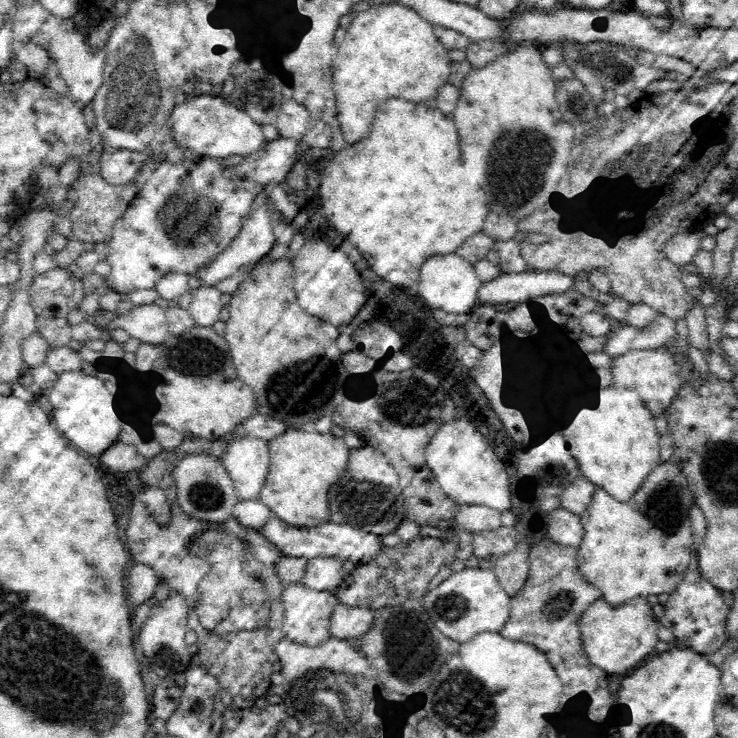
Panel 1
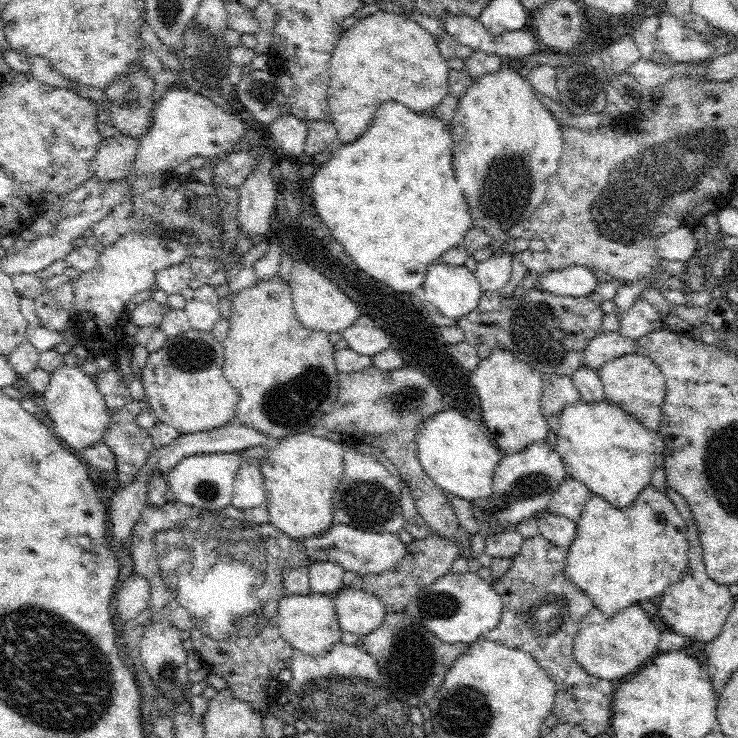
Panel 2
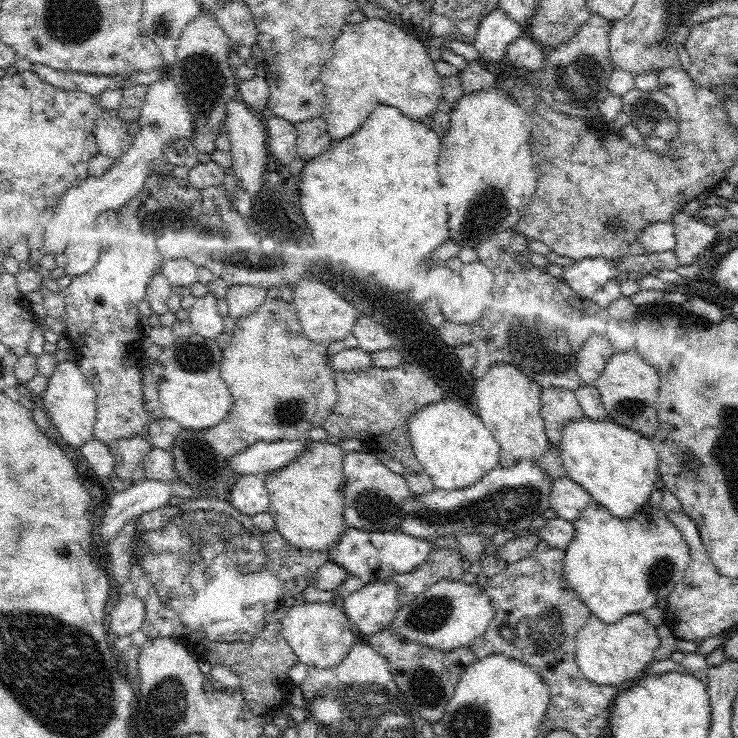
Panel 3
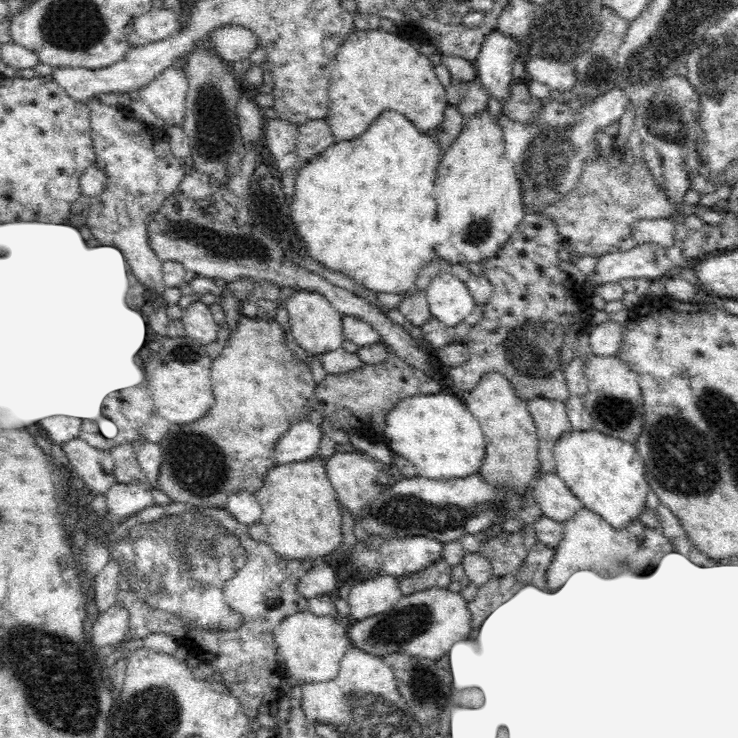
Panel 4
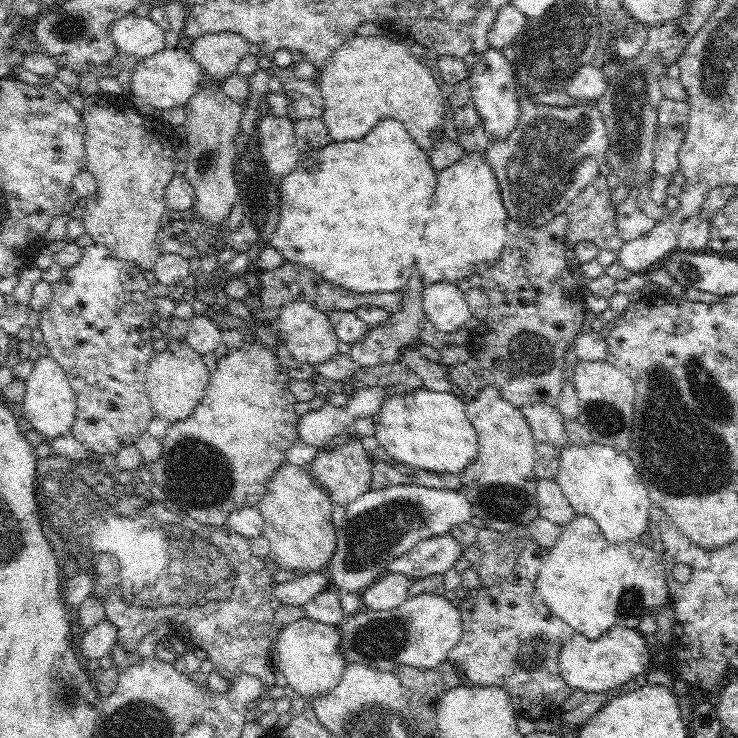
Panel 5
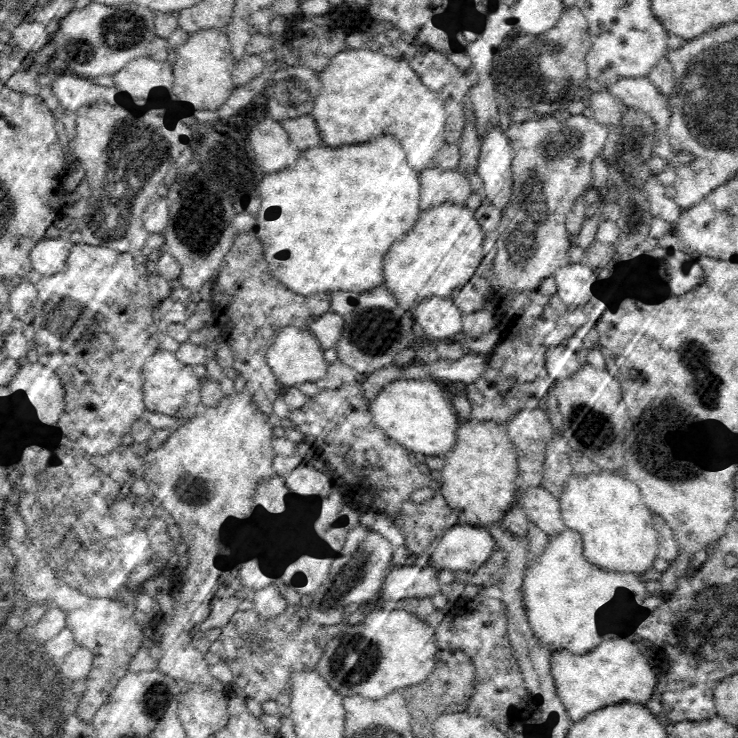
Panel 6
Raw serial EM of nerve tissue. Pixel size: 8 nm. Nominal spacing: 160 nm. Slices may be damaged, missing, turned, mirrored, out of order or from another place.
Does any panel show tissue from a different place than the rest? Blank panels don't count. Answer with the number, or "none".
none

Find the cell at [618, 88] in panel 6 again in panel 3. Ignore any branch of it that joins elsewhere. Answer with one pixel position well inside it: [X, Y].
[529, 56]

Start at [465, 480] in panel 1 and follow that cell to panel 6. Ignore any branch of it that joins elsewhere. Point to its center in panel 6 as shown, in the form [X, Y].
[417, 415]

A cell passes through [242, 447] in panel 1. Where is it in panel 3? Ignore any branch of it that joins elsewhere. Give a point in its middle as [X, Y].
[250, 495]

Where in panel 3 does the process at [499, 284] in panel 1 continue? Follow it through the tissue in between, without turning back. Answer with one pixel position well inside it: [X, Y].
[585, 277]

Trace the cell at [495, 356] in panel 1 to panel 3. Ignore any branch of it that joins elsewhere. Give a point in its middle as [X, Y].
[508, 402]

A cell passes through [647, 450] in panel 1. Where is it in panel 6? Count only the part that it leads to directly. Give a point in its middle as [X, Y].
[617, 533]

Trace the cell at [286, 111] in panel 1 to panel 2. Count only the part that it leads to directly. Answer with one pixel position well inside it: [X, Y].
[291, 134]

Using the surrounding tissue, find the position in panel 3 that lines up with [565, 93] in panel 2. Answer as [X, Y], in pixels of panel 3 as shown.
[559, 92]

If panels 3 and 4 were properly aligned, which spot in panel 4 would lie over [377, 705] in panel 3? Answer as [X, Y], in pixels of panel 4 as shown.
[371, 704]

